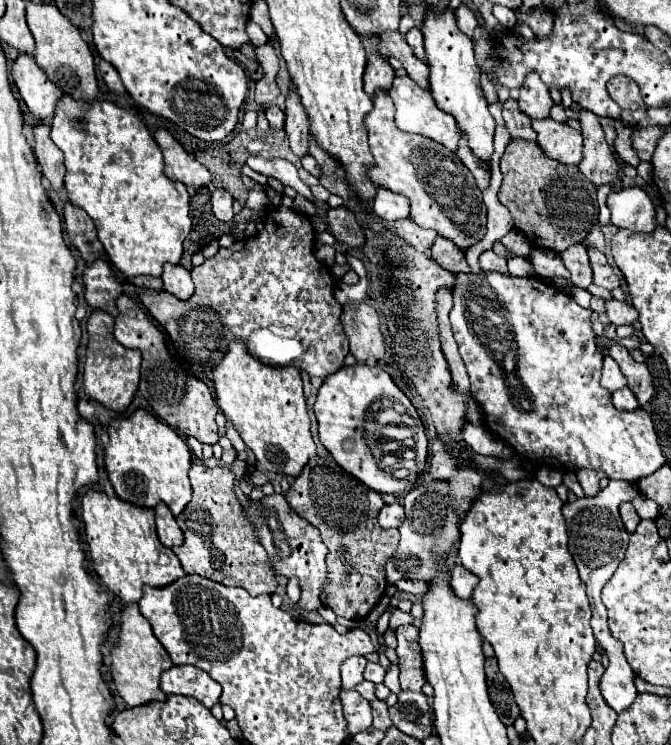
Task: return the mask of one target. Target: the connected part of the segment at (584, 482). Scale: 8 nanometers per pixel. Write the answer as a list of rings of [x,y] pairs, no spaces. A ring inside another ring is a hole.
[[[582,468],[582,470],[576,472],[576,476],[578,476],[578,482],[584,488],[584,494],[586,496],[594,496],[594,494],[600,492],[600,478],[604,474],[594,472],[594,470],[588,470],[588,468]]]

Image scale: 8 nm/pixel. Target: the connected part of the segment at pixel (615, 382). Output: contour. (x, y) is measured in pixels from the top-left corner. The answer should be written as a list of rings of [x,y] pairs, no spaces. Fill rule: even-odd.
[[[606,356],[606,358],[604,358],[604,366],[602,366],[602,380],[600,380],[600,384],[602,384],[602,388],[606,388],[606,390],[610,390],[610,392],[620,390],[620,388],[624,388],[624,386],[626,386],[626,378],[622,376],[622,372],[620,372],[618,364],[616,364],[610,356]]]

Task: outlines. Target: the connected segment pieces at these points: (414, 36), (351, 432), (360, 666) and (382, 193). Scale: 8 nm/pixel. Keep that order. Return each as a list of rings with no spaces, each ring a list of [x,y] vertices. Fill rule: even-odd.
[[[412,28],[412,30],[408,30],[404,38],[406,38],[408,46],[412,48],[412,52],[414,52],[420,60],[426,60],[426,58],[424,58],[424,36],[422,36],[420,28]]]
[[[366,364],[342,366],[338,372],[328,376],[318,390],[316,404],[314,404],[314,414],[318,418],[318,434],[320,434],[320,442],[334,456],[334,460],[346,472],[362,480],[366,486],[374,488],[380,494],[404,494],[410,492],[412,484],[408,480],[398,480],[386,470],[382,470],[376,464],[363,437],[366,410],[380,398],[390,398],[392,402],[396,402],[396,398],[406,398],[406,394],[378,366],[366,366]]]
[[[350,656],[346,658],[346,662],[342,662],[342,688],[356,688],[358,682],[364,680],[362,672],[364,672],[364,666],[366,666],[366,658],[364,656]]]
[[[378,188],[372,210],[384,222],[394,222],[410,216],[410,202],[400,194],[394,194],[386,188]]]

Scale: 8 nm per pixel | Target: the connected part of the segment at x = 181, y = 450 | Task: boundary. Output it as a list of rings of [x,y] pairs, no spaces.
[[[142,408],[128,418],[112,420],[108,436],[110,442],[106,446],[104,466],[116,496],[140,508],[156,508],[158,502],[164,502],[172,514],[178,516],[190,502],[188,470],[192,466],[192,456],[186,442],[168,424]]]

